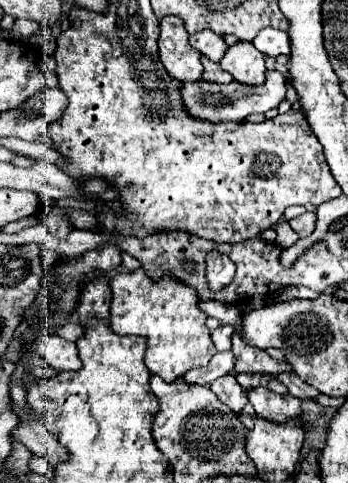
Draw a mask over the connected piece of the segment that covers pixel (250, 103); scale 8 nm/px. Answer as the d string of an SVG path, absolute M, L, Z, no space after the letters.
M267 71L267 81L257 87L243 85L239 81L233 81L229 85L197 81L197 83L185 83L181 87L181 95L189 115L197 119L207 119L213 123L219 123L219 121L241 123L251 113L267 113L269 109L279 107L279 103L285 99L285 93L287 93L285 85L287 85L287 79L279 71Z

